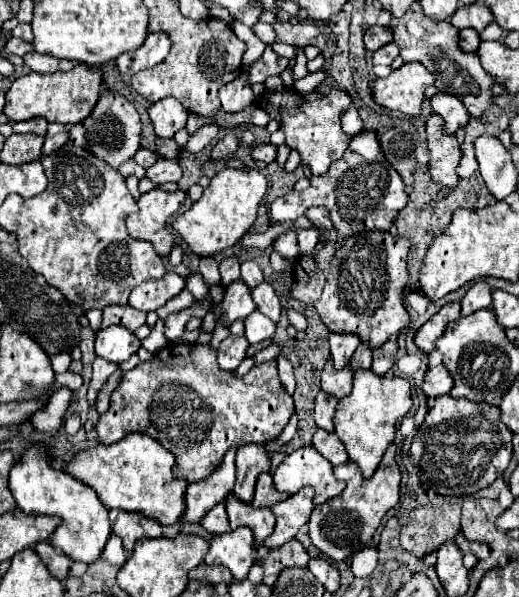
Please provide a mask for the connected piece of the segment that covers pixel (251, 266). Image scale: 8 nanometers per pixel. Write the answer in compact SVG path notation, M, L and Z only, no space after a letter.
M247 259L247 261L241 263L241 279L253 289L263 281L263 273L261 273L261 269L259 269L259 265L255 261Z

